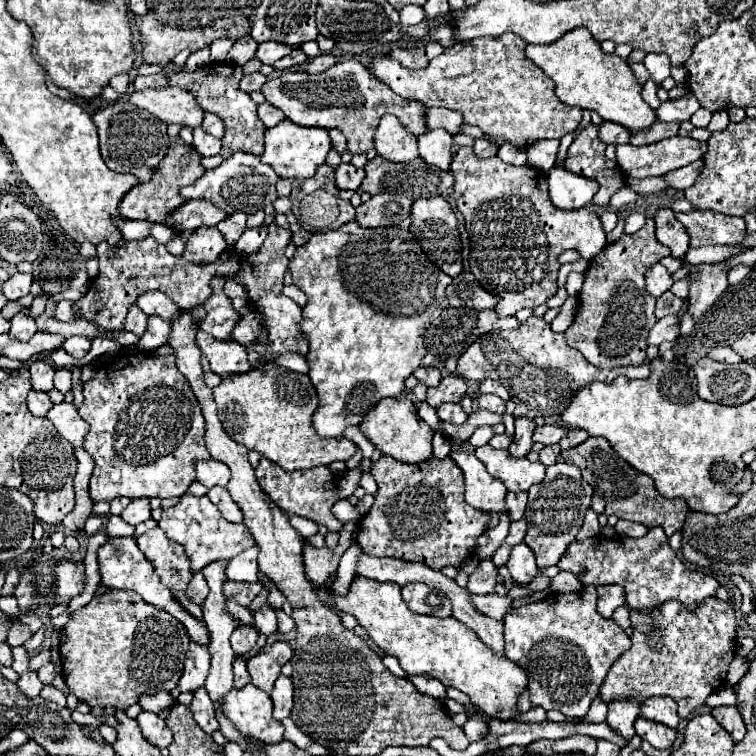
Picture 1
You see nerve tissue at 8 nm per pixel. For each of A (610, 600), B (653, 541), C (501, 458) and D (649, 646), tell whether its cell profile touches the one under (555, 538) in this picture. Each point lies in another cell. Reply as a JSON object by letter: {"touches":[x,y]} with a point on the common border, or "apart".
{"A":"apart","B":{"touches":[565,551]},"C":{"touches":[540,481]},"D":"apart"}

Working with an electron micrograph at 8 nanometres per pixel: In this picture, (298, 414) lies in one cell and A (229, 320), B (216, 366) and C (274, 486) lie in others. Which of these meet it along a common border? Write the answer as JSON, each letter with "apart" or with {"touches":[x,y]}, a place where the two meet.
{"A":"apart","B":{"touches":[237,372]},"C":{"touches":[293,470]}}

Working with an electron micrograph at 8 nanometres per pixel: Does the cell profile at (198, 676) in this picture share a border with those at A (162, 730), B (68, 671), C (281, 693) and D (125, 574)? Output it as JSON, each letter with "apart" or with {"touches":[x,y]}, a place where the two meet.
{"A":"apart","B":{"touches":[183,664]},"C":"apart","D":{"touches":[198,642]}}

